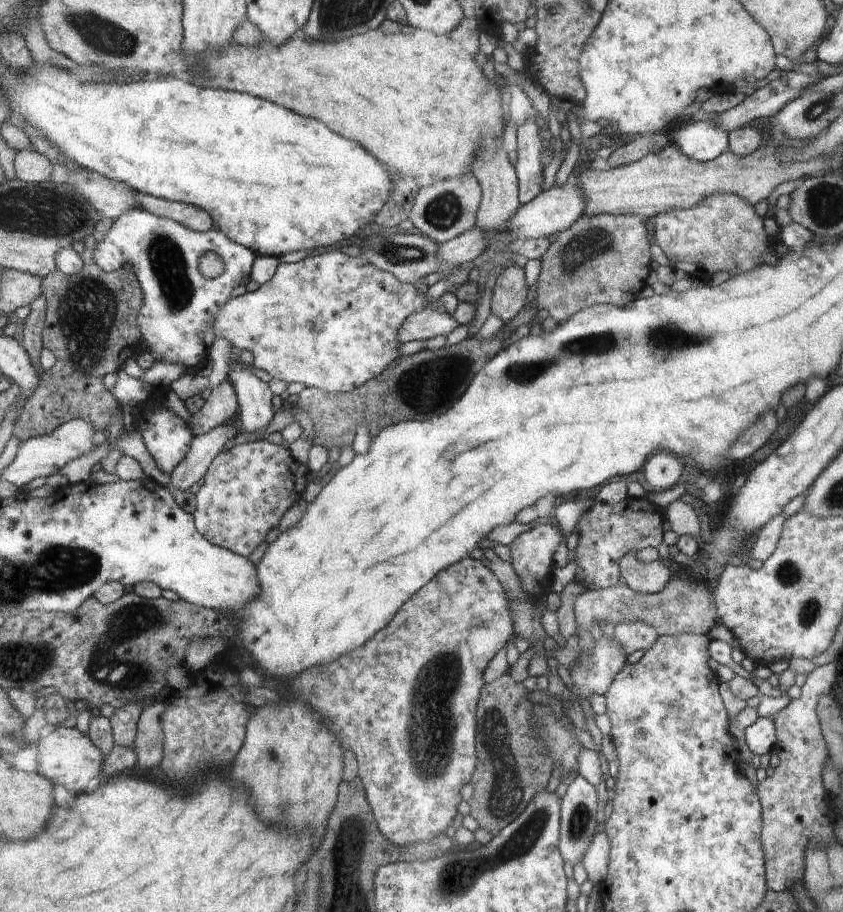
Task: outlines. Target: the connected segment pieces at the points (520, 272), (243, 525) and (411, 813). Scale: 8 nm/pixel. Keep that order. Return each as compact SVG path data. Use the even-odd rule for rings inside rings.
M508 265L495 281L491 298L491 313L504 323L521 312L528 296L524 267Z
M265 439L223 450L197 493L197 527L210 542L247 558L264 542L266 534L278 526L284 512L300 500L306 488L306 472L306 465L294 460L284 446Z
M464 559L449 566L448 569L437 574L428 585L422 586L414 596L398 610L393 620L384 629L374 633L364 645L344 653L341 657L328 661L323 665L316 665L302 671L294 680L291 692L300 695L321 716L325 725L330 725L336 732L343 749L354 751L359 777L364 780L365 793L368 795L369 806L372 808L377 825L381 833L397 847L410 845L428 845L428 840L434 838L438 832L444 832L448 824L458 814L460 788L470 782L478 761L475 749L475 734L477 729L477 706L480 704L481 690L485 686L484 674L489 662L499 653L498 650L508 642L514 634L513 607L509 605L509 595L506 594L500 581L486 568L482 561Z

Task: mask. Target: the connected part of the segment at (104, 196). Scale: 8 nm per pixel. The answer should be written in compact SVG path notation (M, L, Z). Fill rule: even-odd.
M55 165L51 180L72 185L89 198L98 210L115 221L125 212L140 207L136 191L129 184L115 181L100 173L94 174L84 168L75 168L72 171L65 165Z

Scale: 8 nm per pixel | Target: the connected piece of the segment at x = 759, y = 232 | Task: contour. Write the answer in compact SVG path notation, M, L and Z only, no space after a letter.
M722 193L705 199L700 205L696 205L692 209L680 209L660 214L656 217L652 237L662 249L663 255L669 260L674 271L682 270L691 278L699 278L701 274L704 276L706 271L708 271L708 278L710 278L719 270L729 272L732 276L746 273L762 262L760 256L768 248L766 246L768 238L766 238L766 232L762 226L763 219L764 216L760 218L754 212L752 205L747 203L745 199L735 194Z

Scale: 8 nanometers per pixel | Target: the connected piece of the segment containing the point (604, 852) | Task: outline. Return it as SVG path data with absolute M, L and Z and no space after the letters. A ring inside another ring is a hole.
M600 827L581 860L587 874L587 888L604 882L607 875L609 848L608 837Z

